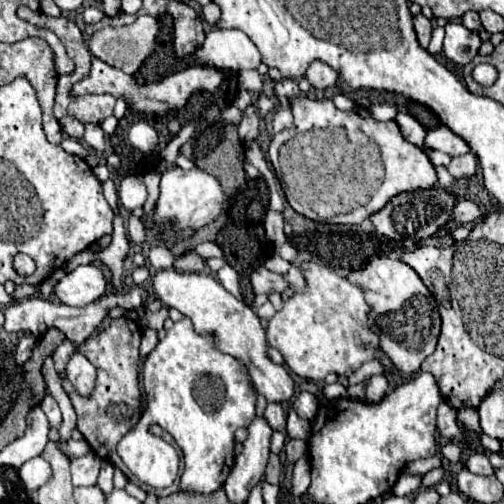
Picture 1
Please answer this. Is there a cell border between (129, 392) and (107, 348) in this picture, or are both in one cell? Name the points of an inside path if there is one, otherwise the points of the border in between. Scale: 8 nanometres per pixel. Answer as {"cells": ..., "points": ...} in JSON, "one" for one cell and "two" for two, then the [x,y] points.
{"cells":"one","points":[[129,388],[122,378]]}

